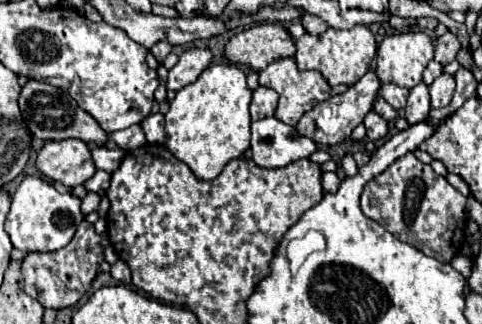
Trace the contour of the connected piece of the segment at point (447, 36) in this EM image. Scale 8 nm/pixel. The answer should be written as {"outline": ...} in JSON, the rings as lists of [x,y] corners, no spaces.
{"outline":[[[445,32],[443,36],[437,38],[437,44],[435,44],[435,62],[439,62],[439,64],[453,62],[457,52],[459,52],[459,48],[461,48],[461,44],[455,38],[455,34]]]}

